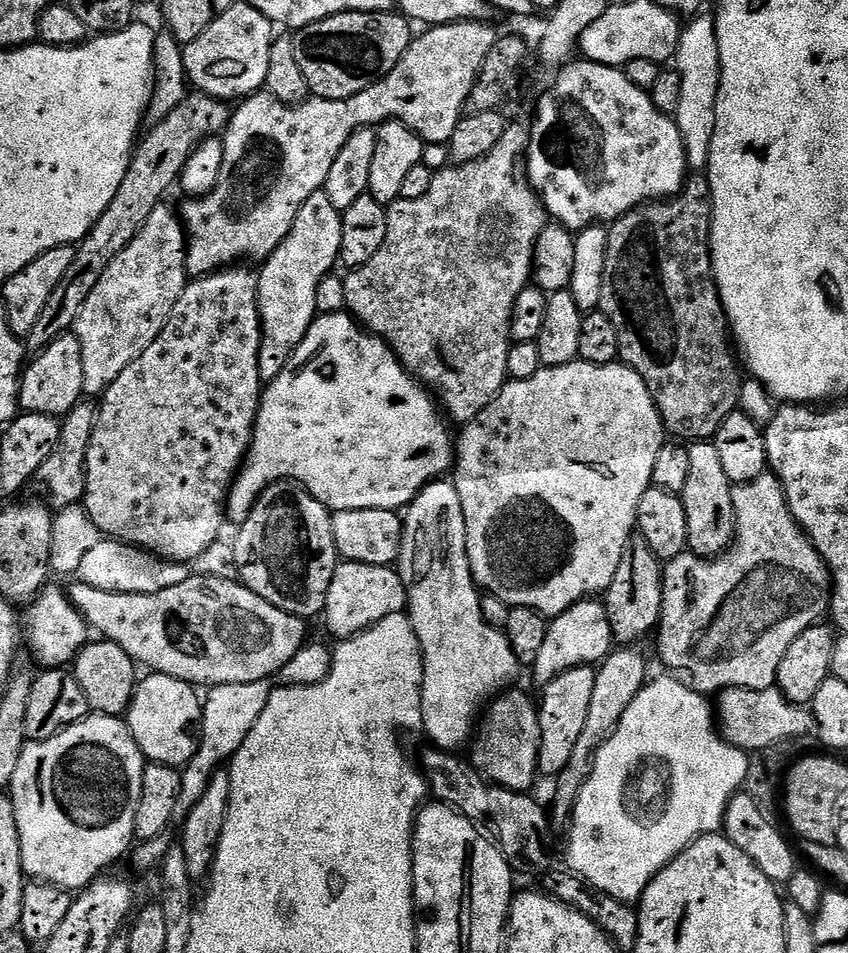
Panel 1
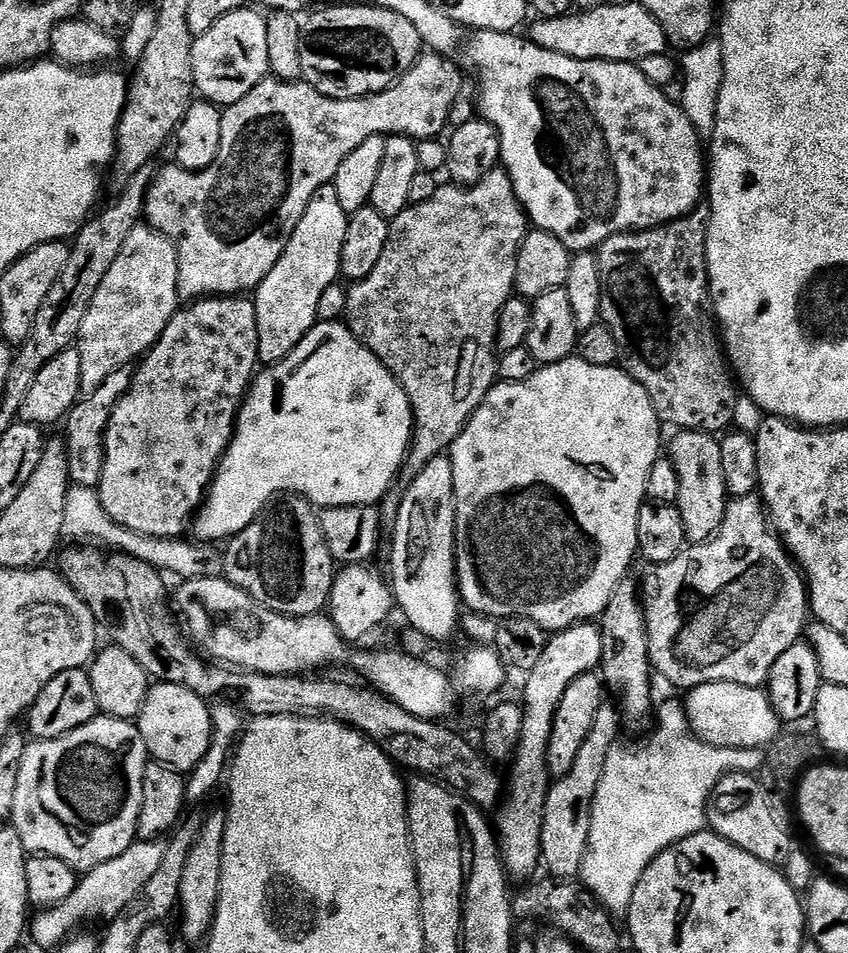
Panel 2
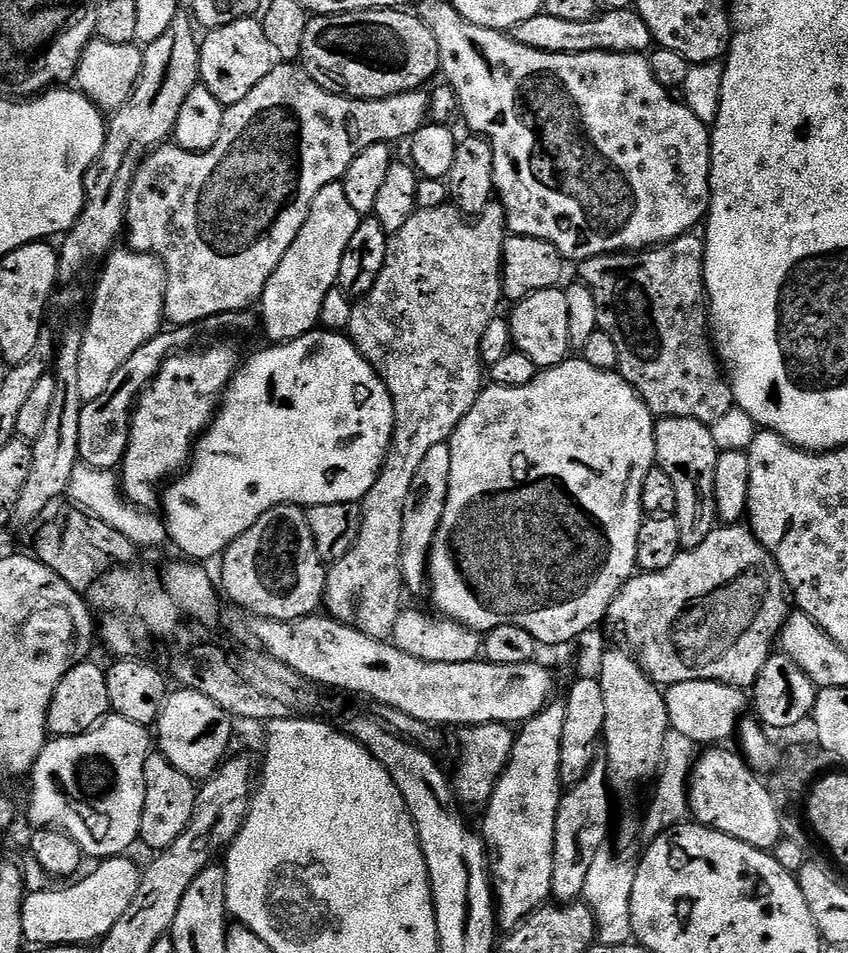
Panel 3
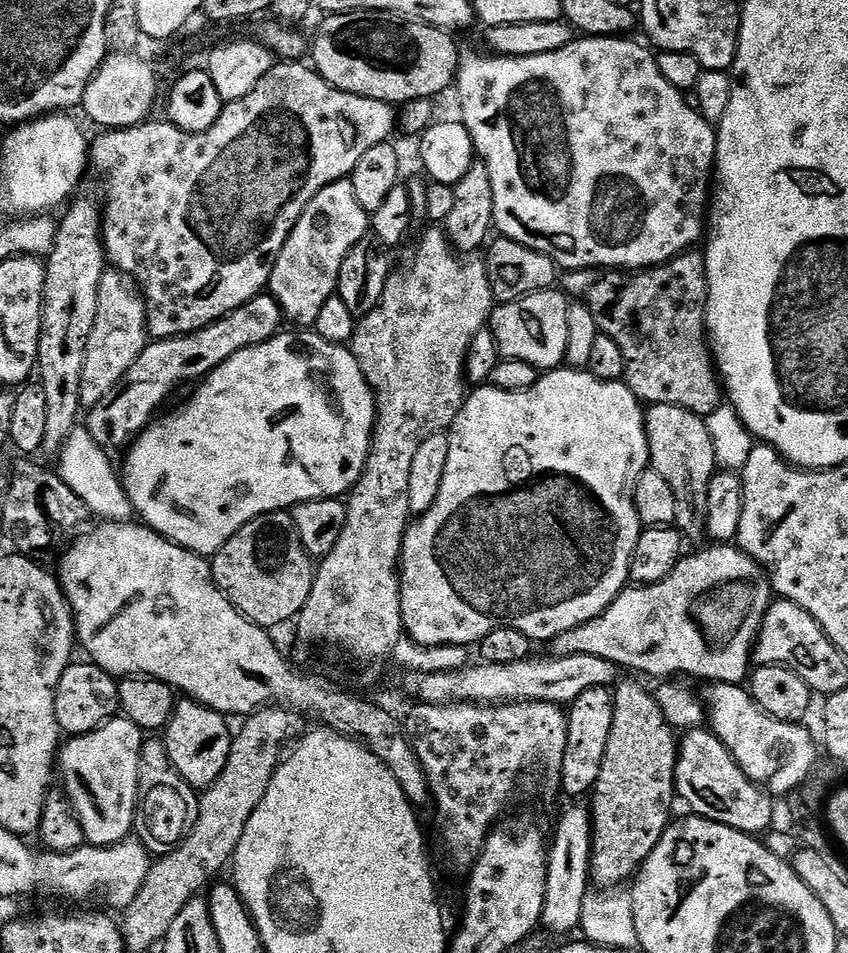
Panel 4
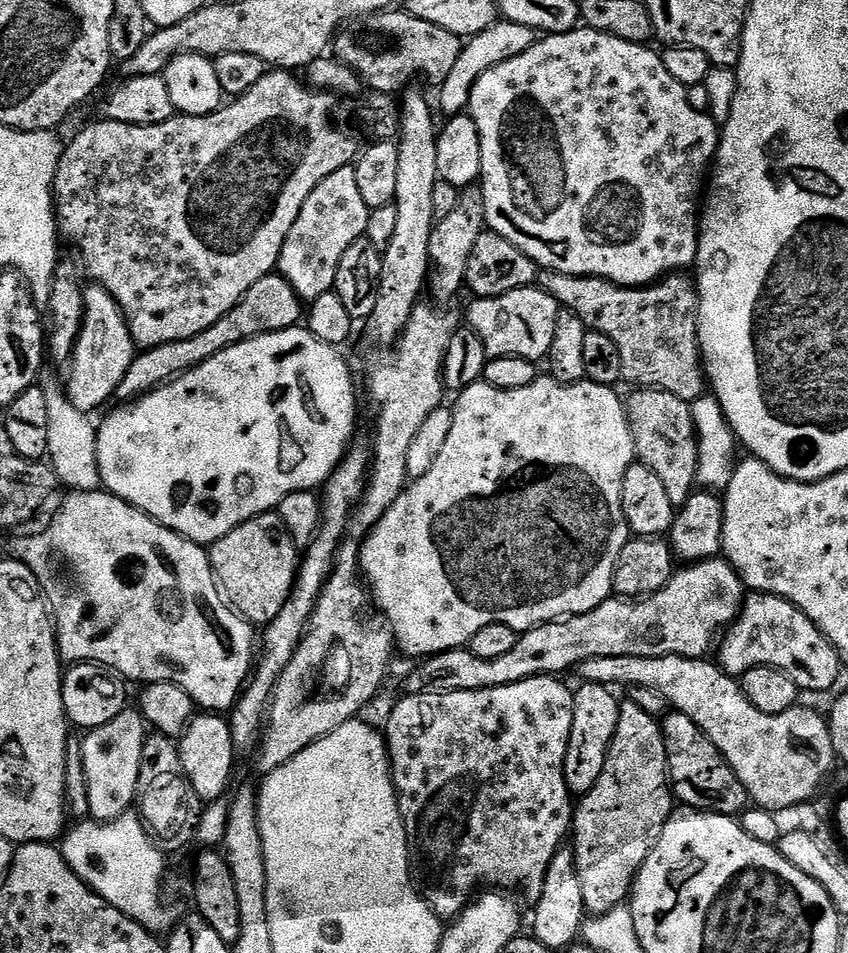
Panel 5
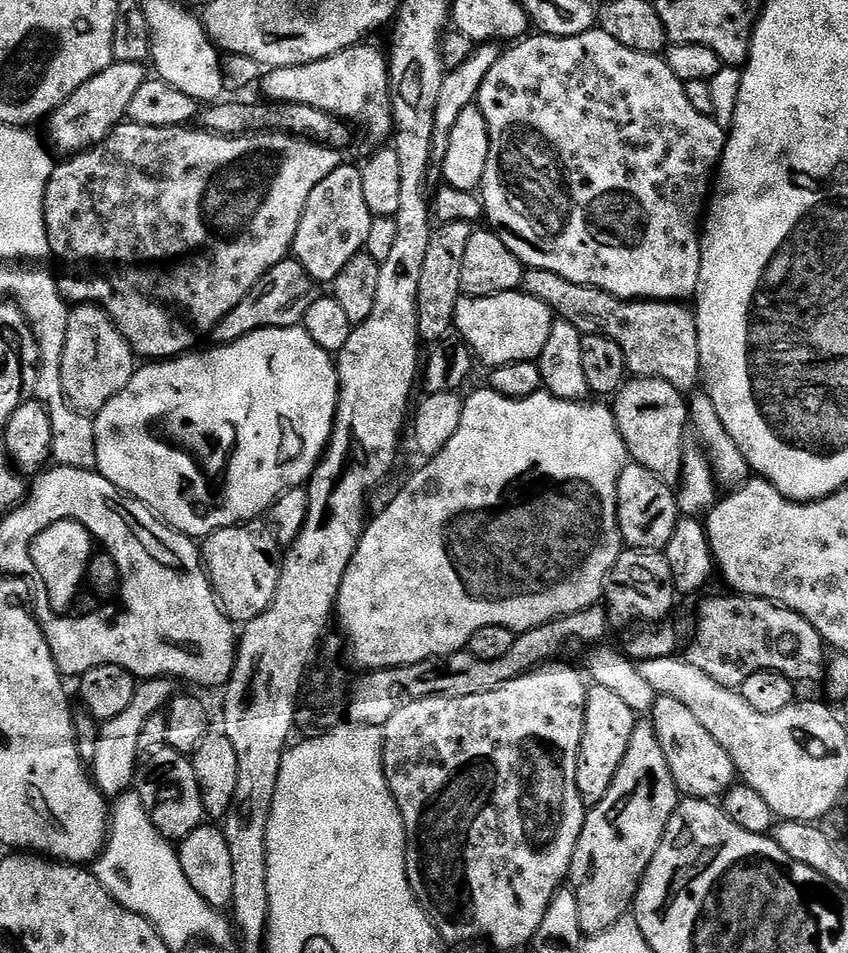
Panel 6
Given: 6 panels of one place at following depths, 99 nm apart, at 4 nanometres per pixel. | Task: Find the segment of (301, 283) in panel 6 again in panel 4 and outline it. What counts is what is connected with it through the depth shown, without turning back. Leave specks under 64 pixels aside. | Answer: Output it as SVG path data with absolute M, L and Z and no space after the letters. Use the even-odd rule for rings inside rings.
M261 294L250 298L238 310L218 318L197 332L171 336L165 340L153 339L138 354L134 366L118 378L118 386L109 390L93 408L87 409L86 427L89 434L105 450L123 449L153 423L154 417L161 411L164 399L175 390L179 384L190 380L199 382L213 372L219 364L226 362L238 350L246 350L250 346L258 346L271 340L282 328L282 317L278 302L271 294ZM281 324L281 325L280 325ZM157 411L157 412L156 412ZM156 412L156 413L155 413ZM153 415L153 416L152 416ZM124 444L124 445L123 445Z

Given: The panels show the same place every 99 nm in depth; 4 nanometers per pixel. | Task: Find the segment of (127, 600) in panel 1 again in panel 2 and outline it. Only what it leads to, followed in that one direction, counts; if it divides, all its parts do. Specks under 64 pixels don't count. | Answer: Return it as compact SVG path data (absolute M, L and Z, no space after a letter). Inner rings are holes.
M226 578L185 580L179 586L181 588L174 592L175 615L178 620L180 615L179 623L187 639L209 661L267 676L299 676L348 660L350 644L343 639L328 614L283 616L263 608L250 598L250 594Z

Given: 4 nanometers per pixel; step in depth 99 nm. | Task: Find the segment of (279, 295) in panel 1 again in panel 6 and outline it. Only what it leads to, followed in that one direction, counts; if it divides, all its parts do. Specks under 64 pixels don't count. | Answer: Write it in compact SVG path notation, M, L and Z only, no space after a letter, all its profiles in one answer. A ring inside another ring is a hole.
M342 162L310 190L306 210L302 210L302 222L298 222L298 234L294 234L291 255L317 285L331 285L338 274L342 274L342 266L346 266L354 254L364 251L373 219L370 206L366 206L360 168Z

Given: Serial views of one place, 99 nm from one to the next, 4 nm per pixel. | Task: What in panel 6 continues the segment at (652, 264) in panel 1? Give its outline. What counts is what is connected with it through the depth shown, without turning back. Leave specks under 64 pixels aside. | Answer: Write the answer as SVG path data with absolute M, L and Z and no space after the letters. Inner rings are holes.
M528 268L524 273L523 291L538 298L552 311L553 317L570 322L585 336L608 336L626 354L626 366L633 377L645 376L670 382L685 394L691 393L692 387L701 383L700 347L698 346L698 326L695 311L687 303L674 300L620 300L614 294L591 288L585 284L575 284L550 270Z

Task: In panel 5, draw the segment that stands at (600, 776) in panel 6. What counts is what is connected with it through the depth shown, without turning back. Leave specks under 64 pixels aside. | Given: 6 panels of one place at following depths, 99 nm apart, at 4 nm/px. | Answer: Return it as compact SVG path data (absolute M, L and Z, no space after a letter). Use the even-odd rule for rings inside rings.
M581 683L579 687L574 692L574 726L570 726L570 742L564 763L566 786L577 797L584 796L592 789L594 782L598 782L598 774L602 774L602 766L606 766L614 730L618 730L621 706L611 687L586 683Z

